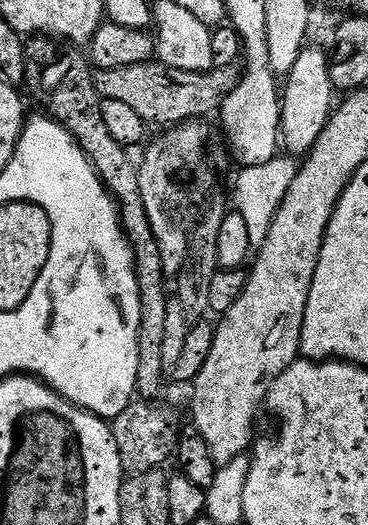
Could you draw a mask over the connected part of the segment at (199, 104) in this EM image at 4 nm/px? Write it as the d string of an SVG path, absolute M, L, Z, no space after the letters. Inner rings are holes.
M153 59L146 63L138 63L134 67L118 67L117 69L101 69L95 74L96 89L100 92L101 98L105 101L118 99L125 107L130 107L149 126L164 125L160 127L171 127L192 123L195 117L208 117L219 114L221 107L230 99L230 91L238 87L242 69L239 64L227 65L221 69L215 67L207 73L195 73L194 71L178 71L169 65L160 64L159 60Z

